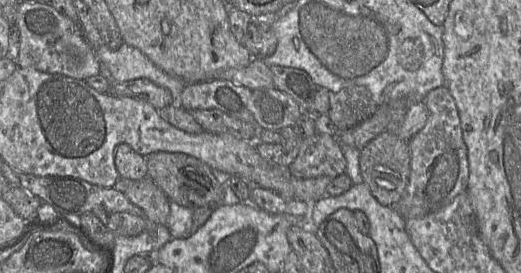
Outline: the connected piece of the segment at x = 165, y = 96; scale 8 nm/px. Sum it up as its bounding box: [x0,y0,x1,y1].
[108,78,173,111]

